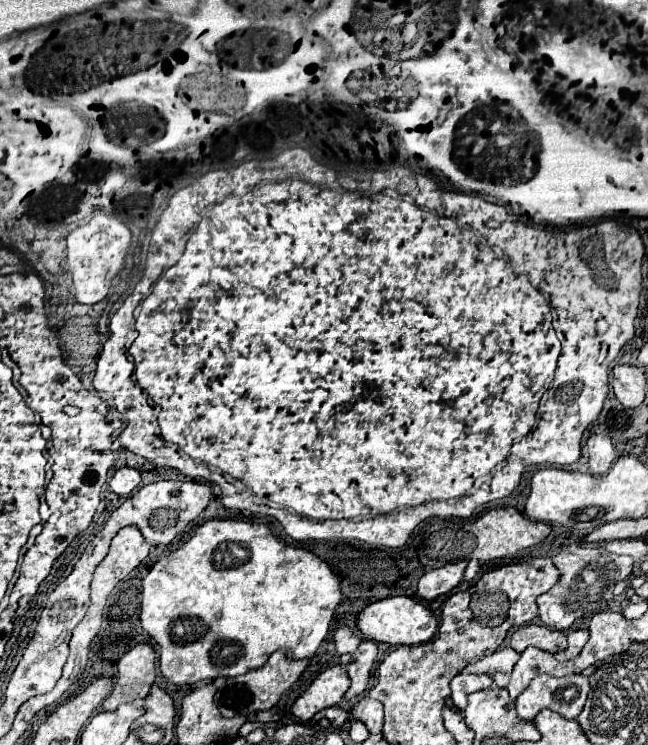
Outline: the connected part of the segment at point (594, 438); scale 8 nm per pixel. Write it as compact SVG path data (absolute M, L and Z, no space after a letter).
M592 434L589 436L587 450L589 450L589 470L595 476L605 474L617 458L615 448L613 448L611 438L608 435Z

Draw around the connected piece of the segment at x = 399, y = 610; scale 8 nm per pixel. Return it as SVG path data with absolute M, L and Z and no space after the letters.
M393 596L393 598L383 598L377 600L369 606L365 606L357 618L355 624L359 628L359 632L375 642L387 642L393 646L415 646L415 644L425 644L433 638L435 630L437 630L437 620L431 614L431 610L427 610L421 602L409 598L409 596Z

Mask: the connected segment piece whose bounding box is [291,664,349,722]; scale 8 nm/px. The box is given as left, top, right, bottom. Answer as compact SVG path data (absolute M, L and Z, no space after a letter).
M335 664L329 666L327 670L323 670L313 682L311 686L293 702L291 712L295 718L299 718L301 722L311 720L313 714L317 714L319 710L327 708L327 706L337 706L345 694L345 690L349 688L349 678L347 672Z

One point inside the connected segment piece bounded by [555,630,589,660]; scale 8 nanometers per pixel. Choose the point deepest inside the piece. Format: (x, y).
(576, 640)

